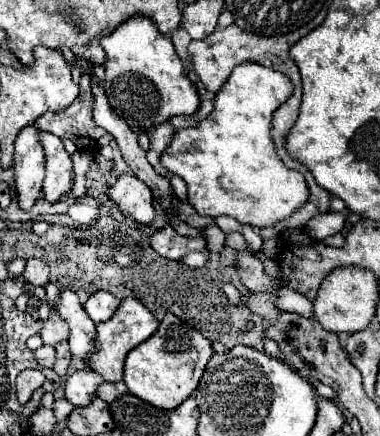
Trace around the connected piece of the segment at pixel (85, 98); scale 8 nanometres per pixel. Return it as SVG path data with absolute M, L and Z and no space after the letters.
M83 73L81 83L79 83L79 97L63 111L47 113L47 115L39 117L35 121L35 125L41 131L49 131L61 139L65 139L65 137L73 139L79 149L97 151L97 149L101 149L103 141L105 141L105 145L109 145L111 135L107 131L99 129L99 125L95 123L95 119L91 115L91 103L93 103L91 77L87 73Z

